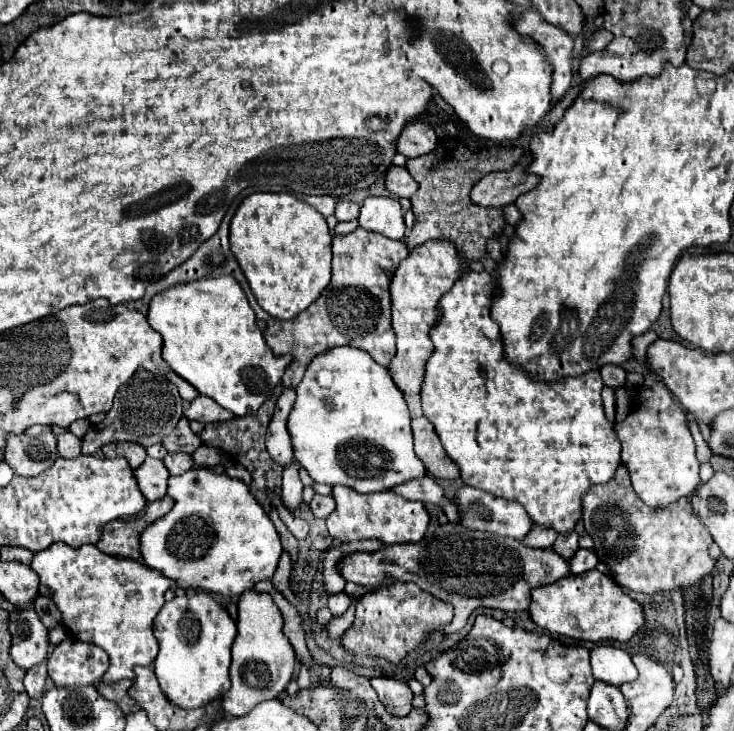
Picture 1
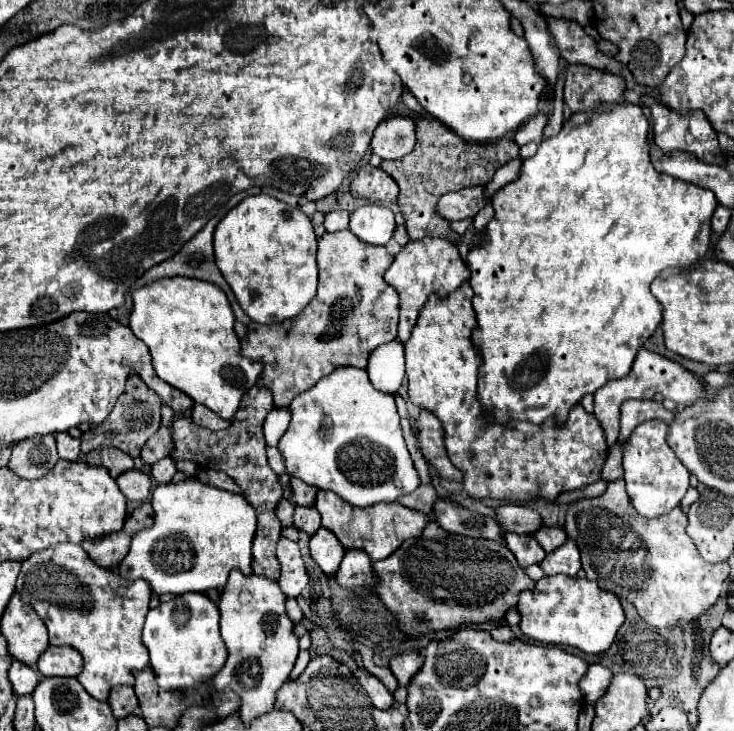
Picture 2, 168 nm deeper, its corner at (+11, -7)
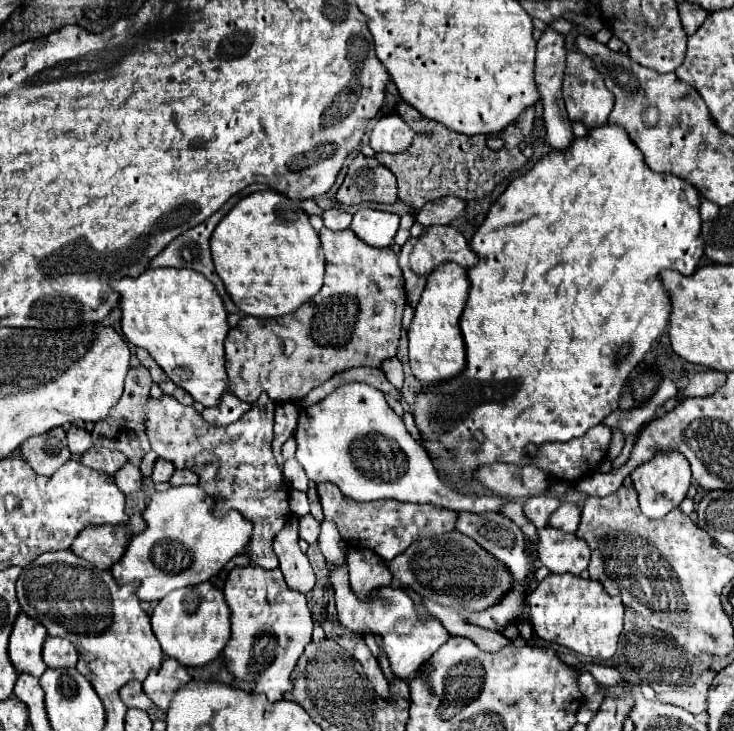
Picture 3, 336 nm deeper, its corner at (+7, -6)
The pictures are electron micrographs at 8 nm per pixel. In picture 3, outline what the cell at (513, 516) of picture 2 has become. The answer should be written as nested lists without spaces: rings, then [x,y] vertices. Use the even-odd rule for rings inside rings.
[[[560,505],[548,519],[548,525],[554,529],[564,529],[568,533],[574,533],[580,523],[580,509],[574,505]]]

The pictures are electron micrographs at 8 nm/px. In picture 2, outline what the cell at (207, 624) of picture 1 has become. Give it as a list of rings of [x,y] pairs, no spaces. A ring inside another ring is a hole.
[[[180,594],[170,602],[152,608],[144,624],[144,646],[150,652],[150,666],[162,688],[192,688],[214,678],[226,662],[226,646],[220,638],[220,614],[204,594]]]

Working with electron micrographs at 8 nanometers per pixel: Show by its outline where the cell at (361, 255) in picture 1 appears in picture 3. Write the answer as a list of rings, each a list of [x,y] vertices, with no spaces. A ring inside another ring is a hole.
[[[352,229],[342,231],[320,231],[322,249],[326,255],[326,275],[320,293],[304,303],[298,311],[288,313],[278,319],[242,317],[240,323],[230,329],[224,351],[226,351],[226,371],[230,377],[230,391],[246,401],[254,403],[260,393],[268,393],[274,403],[296,401],[308,395],[310,389],[322,385],[336,373],[352,367],[382,367],[382,361],[396,357],[400,341],[400,321],[406,305],[406,291],[402,281],[402,269],[398,265],[398,255],[394,249],[372,249],[364,245]],[[292,339],[296,349],[292,355],[284,355],[284,341]]]

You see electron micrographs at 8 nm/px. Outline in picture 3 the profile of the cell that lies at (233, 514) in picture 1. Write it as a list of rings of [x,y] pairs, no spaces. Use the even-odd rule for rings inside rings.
[[[198,485],[170,487],[164,493],[154,493],[150,499],[150,505],[142,513],[142,517],[146,521],[146,529],[140,535],[132,537],[124,557],[116,565],[112,565],[110,573],[114,575],[114,579],[120,585],[130,585],[130,583],[138,585],[136,595],[142,601],[160,601],[174,589],[212,581],[230,559],[244,553],[244,549],[248,547],[248,541],[252,537],[252,521],[246,521],[246,517],[236,509],[218,513],[218,503],[220,503],[220,499],[206,495],[204,489],[200,489]]]

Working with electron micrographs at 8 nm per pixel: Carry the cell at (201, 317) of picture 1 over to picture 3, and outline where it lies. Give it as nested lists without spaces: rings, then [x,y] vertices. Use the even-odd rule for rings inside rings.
[[[146,269],[136,279],[112,279],[110,285],[120,293],[122,331],[126,339],[136,347],[146,349],[164,369],[164,373],[178,387],[188,391],[194,401],[202,403],[204,407],[218,407],[222,393],[228,391],[228,375],[224,369],[224,337],[228,335],[230,327],[224,301],[216,293],[216,287],[192,269]]]

